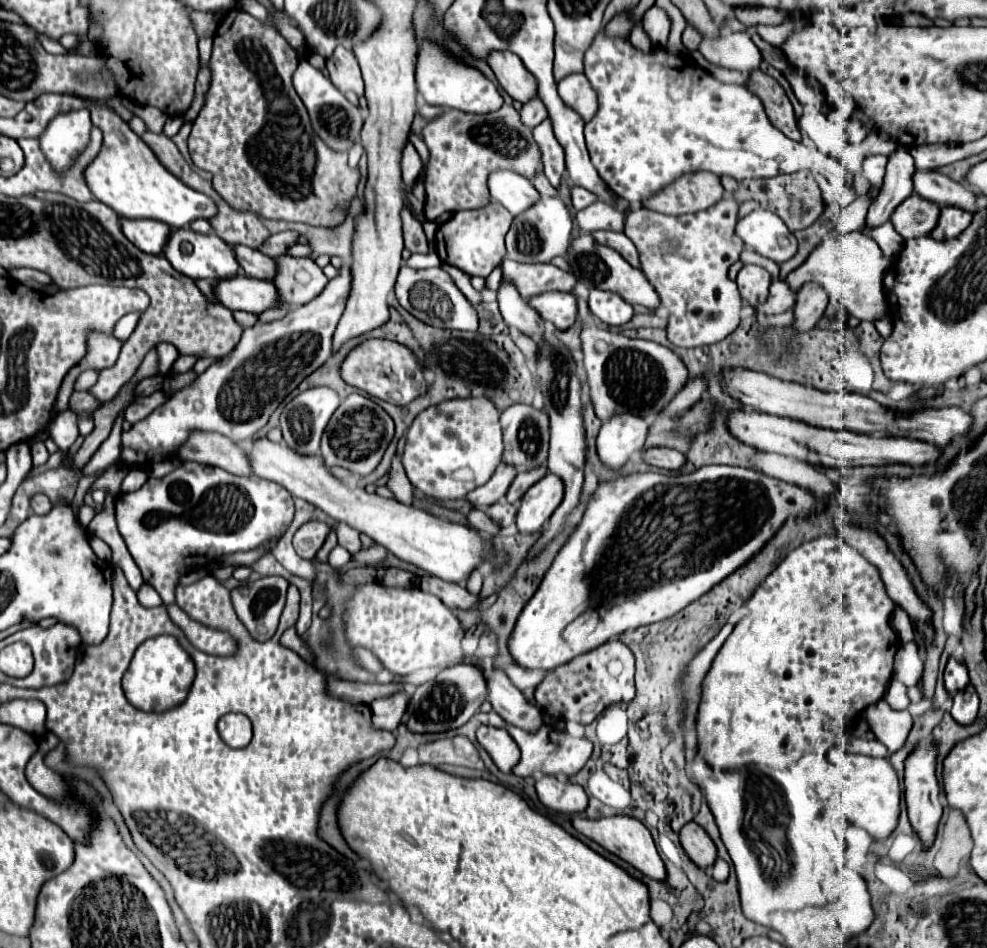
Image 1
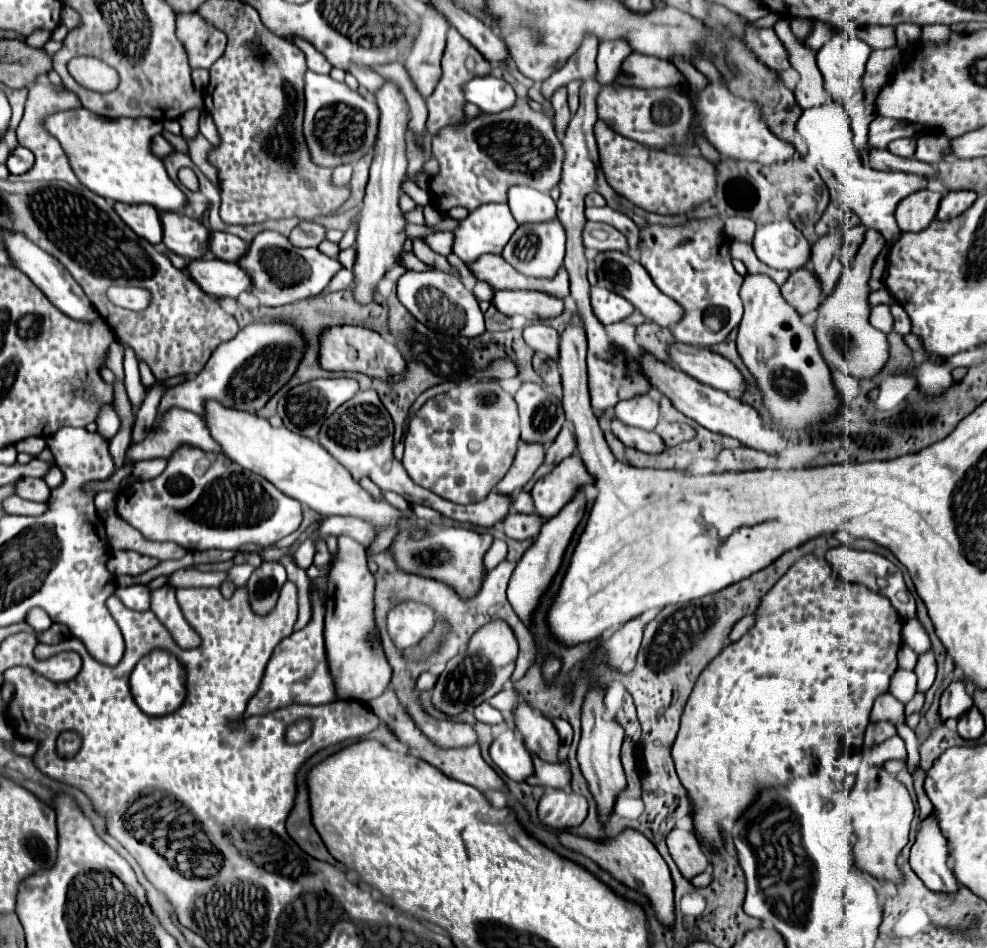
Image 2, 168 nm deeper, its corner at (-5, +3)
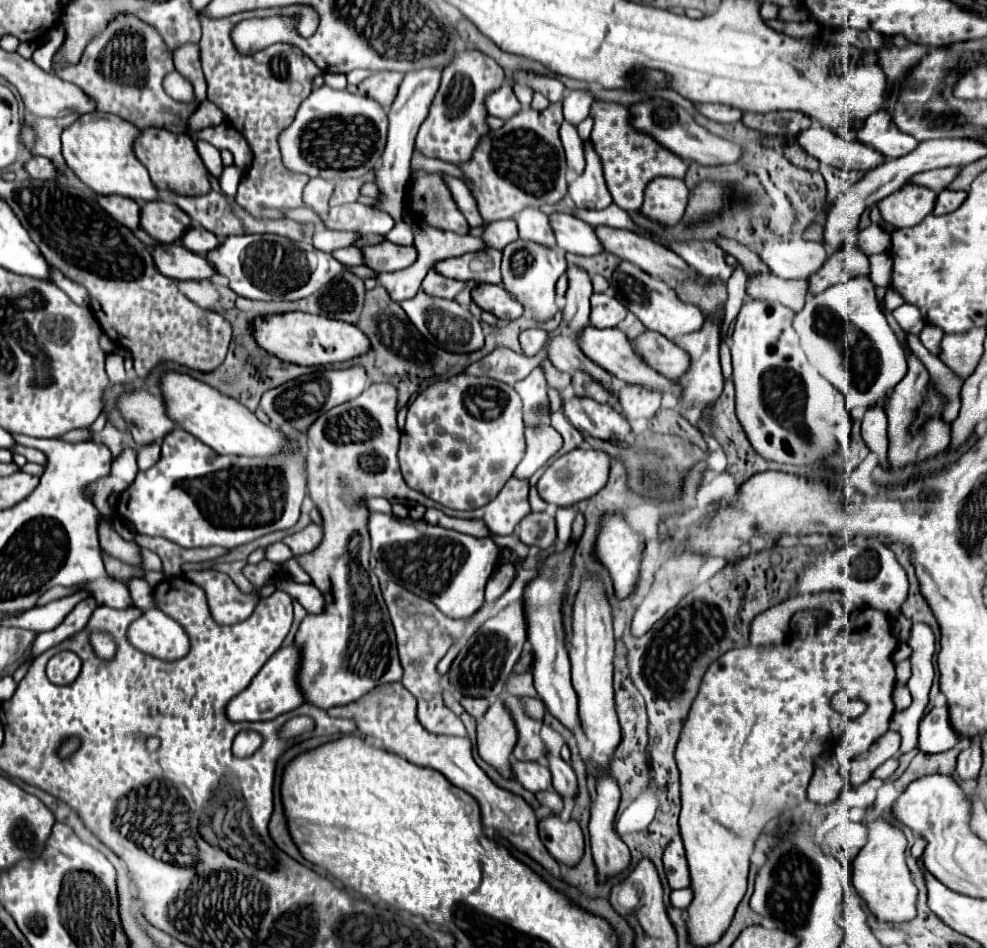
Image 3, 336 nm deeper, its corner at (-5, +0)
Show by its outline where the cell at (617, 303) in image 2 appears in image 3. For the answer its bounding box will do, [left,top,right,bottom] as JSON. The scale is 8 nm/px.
[591,293,627,329]

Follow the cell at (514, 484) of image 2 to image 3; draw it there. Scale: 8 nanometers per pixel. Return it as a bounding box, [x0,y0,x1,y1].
[515,425,561,479]

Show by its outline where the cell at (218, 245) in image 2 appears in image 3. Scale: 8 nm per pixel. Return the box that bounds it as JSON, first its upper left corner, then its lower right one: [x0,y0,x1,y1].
[181,225,221,257]

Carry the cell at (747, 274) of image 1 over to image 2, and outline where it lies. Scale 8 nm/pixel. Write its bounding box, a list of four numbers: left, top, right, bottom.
[737,274,841,428]

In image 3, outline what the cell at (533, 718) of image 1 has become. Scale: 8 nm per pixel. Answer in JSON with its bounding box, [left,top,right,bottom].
[547,753,577,799]

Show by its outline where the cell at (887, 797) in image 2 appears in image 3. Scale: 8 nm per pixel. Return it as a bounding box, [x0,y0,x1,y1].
[853,819,917,923]

